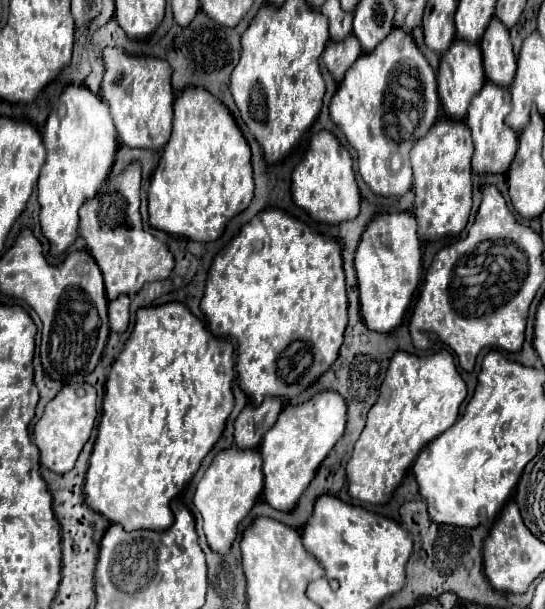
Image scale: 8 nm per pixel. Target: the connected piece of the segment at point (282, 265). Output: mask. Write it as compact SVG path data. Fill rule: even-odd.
M267 208L247 222L213 258L201 310L207 316L211 332L237 340L239 384L253 404L261 404L267 396L295 398L337 358L347 326L347 292L341 250L343 246L337 238L321 236L305 222L279 208Z

